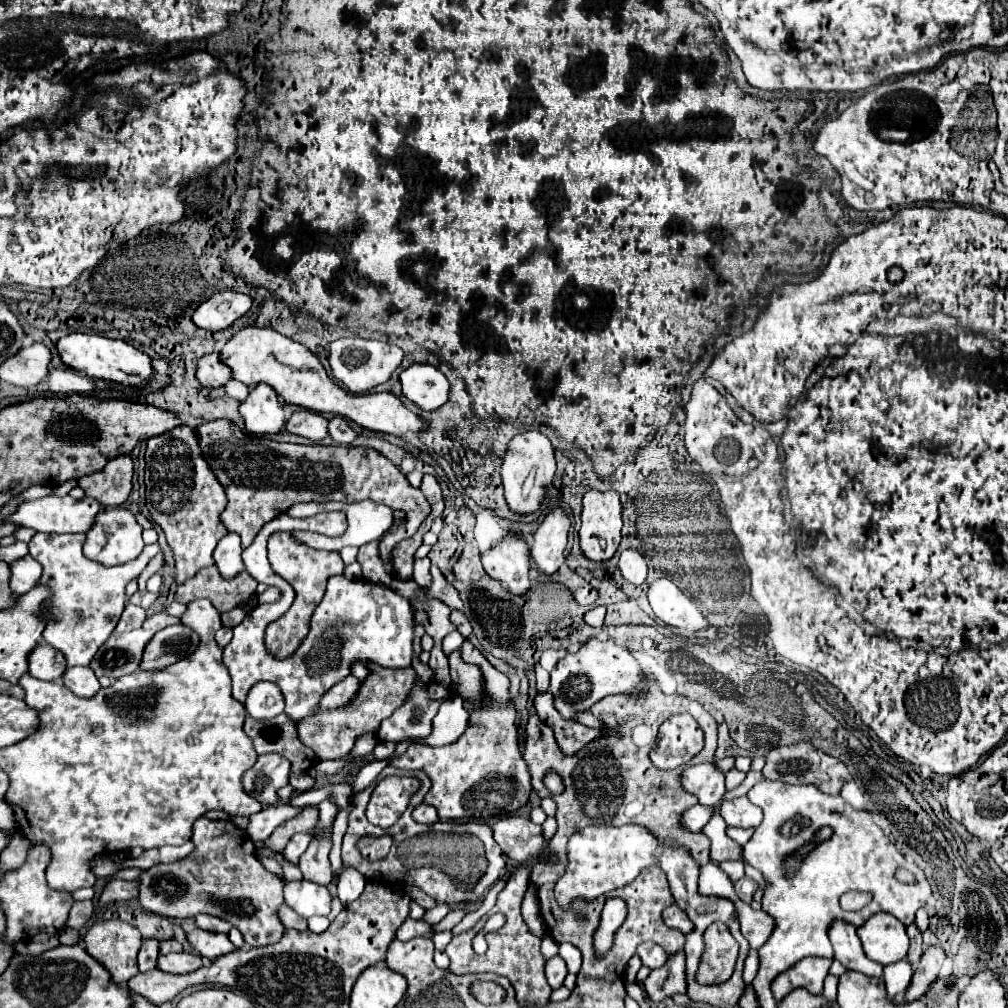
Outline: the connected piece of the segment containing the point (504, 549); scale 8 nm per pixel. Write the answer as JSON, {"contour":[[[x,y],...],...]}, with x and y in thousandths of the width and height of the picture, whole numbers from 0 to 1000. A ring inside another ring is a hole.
{"contour":[[[505,530],[477,556],[481,567],[489,575],[497,577],[497,581],[505,585],[505,589],[521,591],[525,587],[525,544],[517,532]]]}

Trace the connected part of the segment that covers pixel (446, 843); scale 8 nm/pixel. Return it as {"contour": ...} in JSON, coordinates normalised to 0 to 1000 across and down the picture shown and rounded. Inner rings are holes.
{"contour":[[[390,760],[382,761],[364,784],[360,784],[358,788],[354,788],[350,792],[350,804],[346,808],[346,821],[344,821],[344,827],[340,829],[340,845],[338,845],[340,855],[338,857],[352,861],[354,865],[358,865],[366,873],[376,873],[376,875],[390,877],[390,879],[412,879],[412,881],[420,883],[424,889],[428,889],[430,893],[434,893],[434,897],[449,899],[449,897],[457,897],[457,895],[479,893],[481,885],[493,875],[493,871],[497,869],[497,865],[501,861],[499,845],[493,839],[493,835],[489,833],[487,821],[483,817],[477,817],[477,815],[414,817],[408,812],[408,803],[420,797],[427,782],[428,774],[421,766],[415,765],[414,767]],[[382,770],[412,771],[418,775],[418,781],[409,790],[402,810],[398,810],[398,813],[394,813],[394,817],[390,817],[390,821],[386,821],[384,825],[380,821],[374,821],[372,817],[366,817],[366,813],[362,812],[362,800],[366,796],[366,790],[368,790],[375,775]],[[360,827],[368,827],[368,829],[386,827],[386,829],[390,829],[392,835],[388,839],[386,849],[382,853],[372,855],[372,857],[356,851],[352,835]],[[445,865],[457,867],[457,881],[447,873]]]}

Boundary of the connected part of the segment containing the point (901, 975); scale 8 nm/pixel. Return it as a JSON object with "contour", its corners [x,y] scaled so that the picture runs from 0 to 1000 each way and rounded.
{"contour":[[[894,952],[894,954],[888,954],[888,956],[882,956],[876,960],[876,968],[874,972],[878,974],[878,982],[880,982],[880,988],[886,992],[890,986],[898,984],[902,974],[904,974],[904,956],[900,952]]]}

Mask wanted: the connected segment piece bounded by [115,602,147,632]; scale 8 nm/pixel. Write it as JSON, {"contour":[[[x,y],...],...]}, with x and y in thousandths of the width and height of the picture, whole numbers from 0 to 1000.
{"contour":[[[126,597],[126,601],[124,601],[124,607],[120,609],[120,615],[118,615],[118,619],[116,619],[116,627],[126,627],[126,625],[134,625],[134,623],[138,623],[140,619],[142,619],[142,615],[146,613],[146,607],[142,605],[142,603],[138,603],[138,601],[132,601],[132,599],[128,599]]]}

